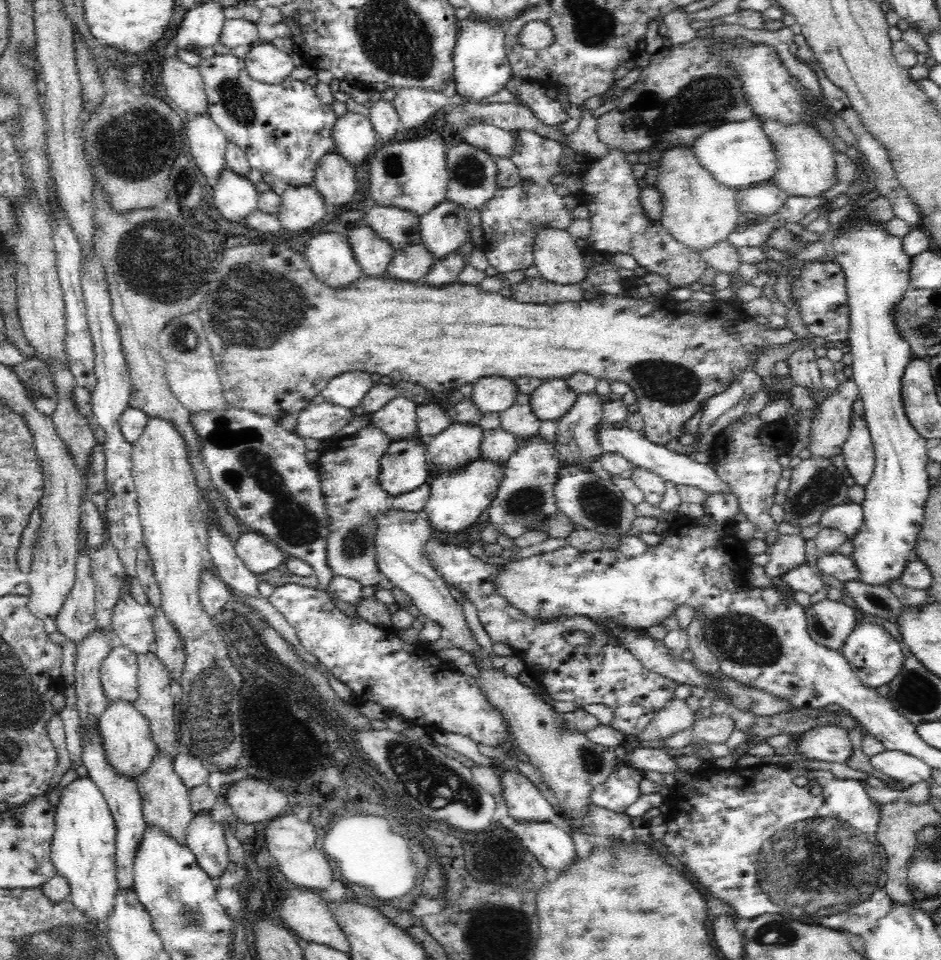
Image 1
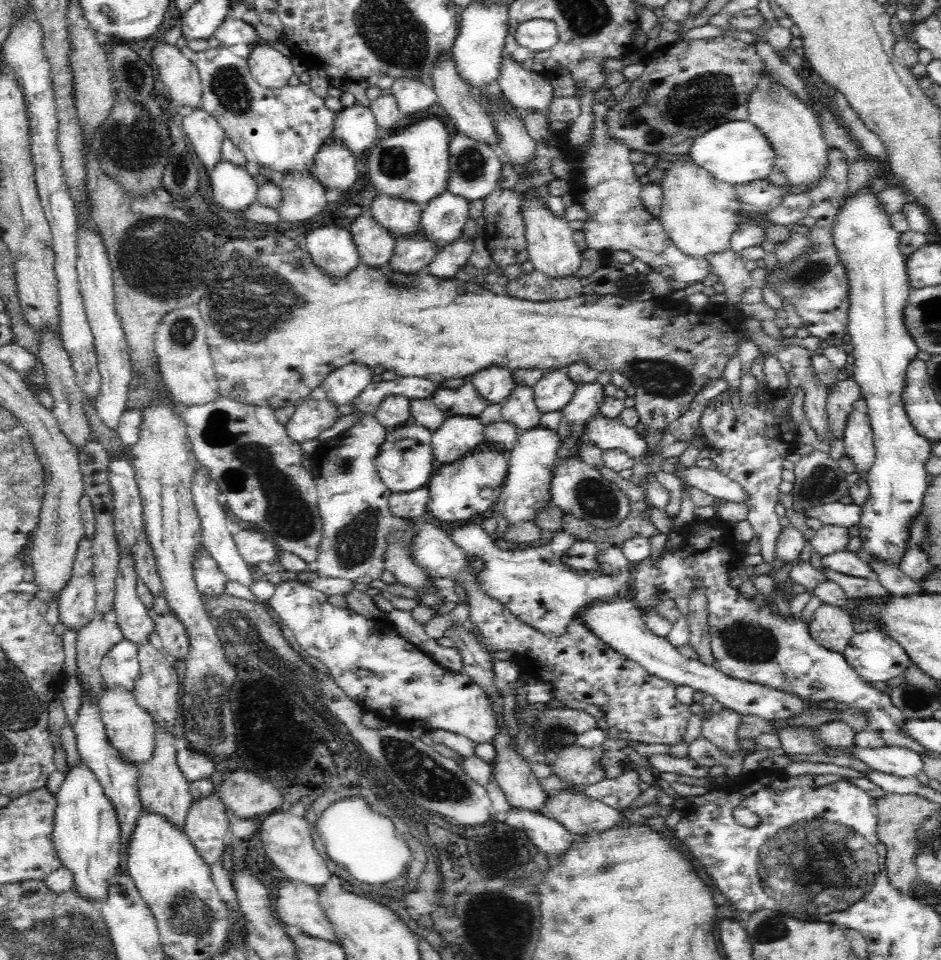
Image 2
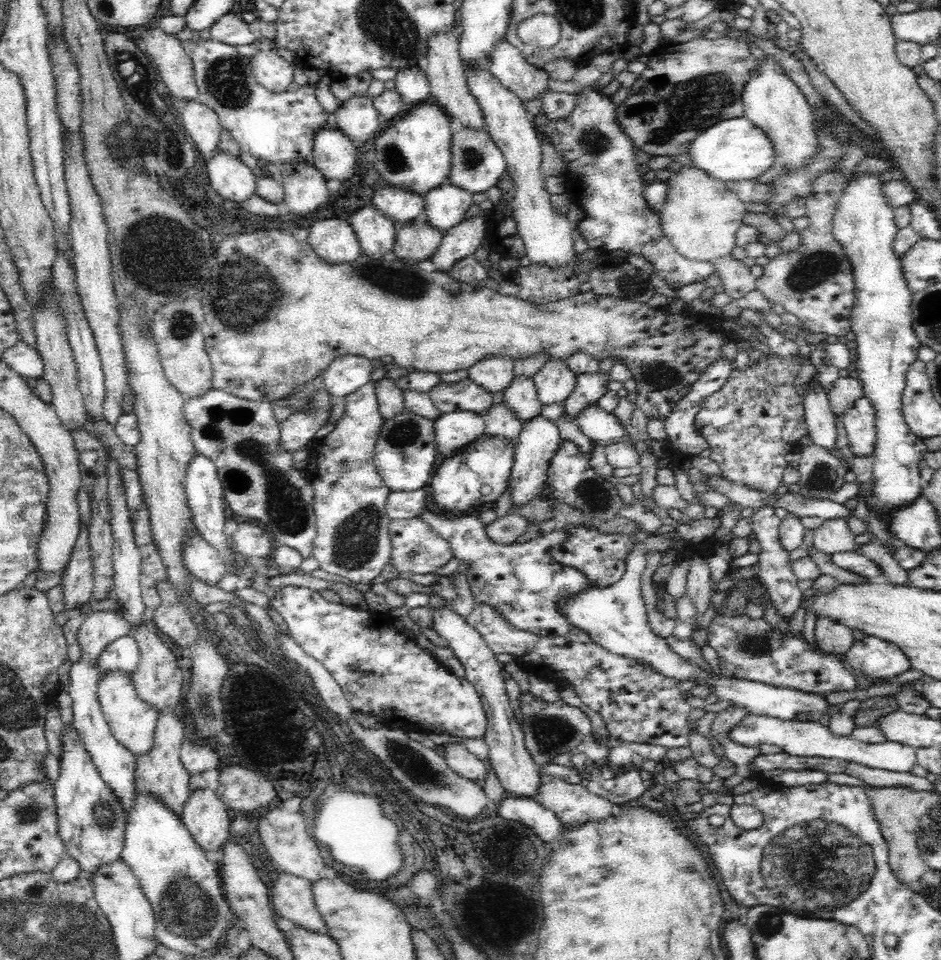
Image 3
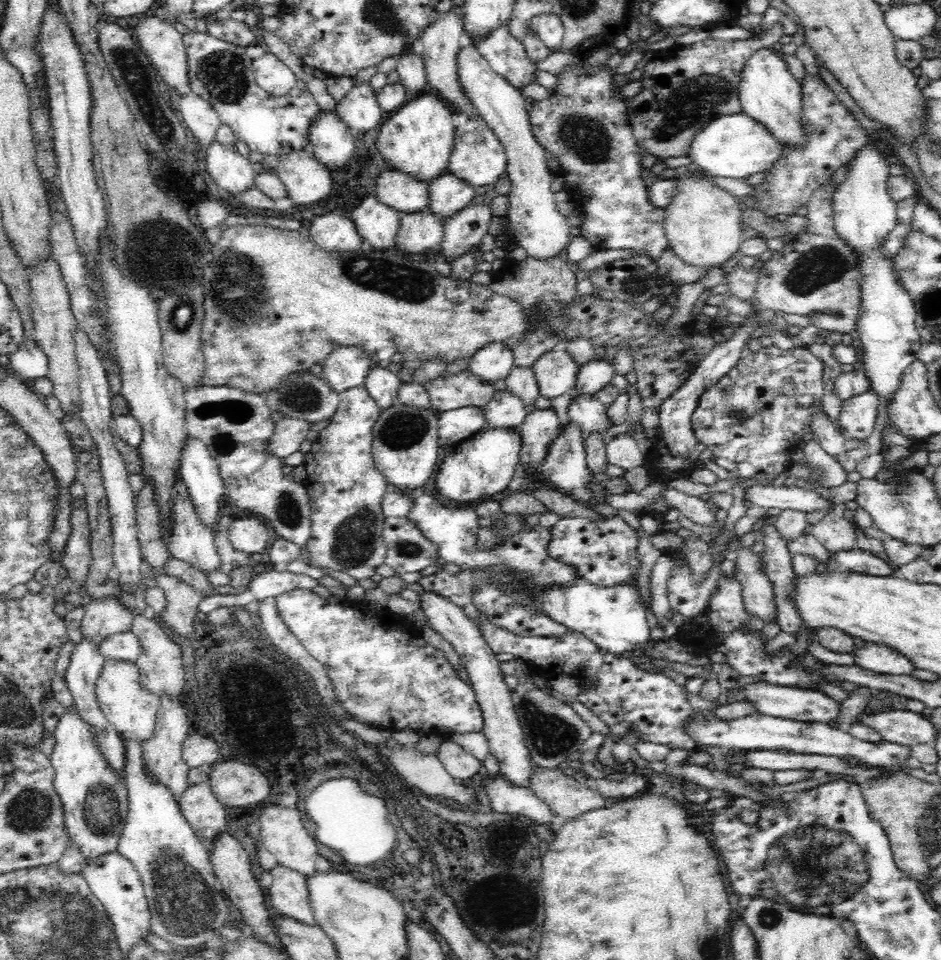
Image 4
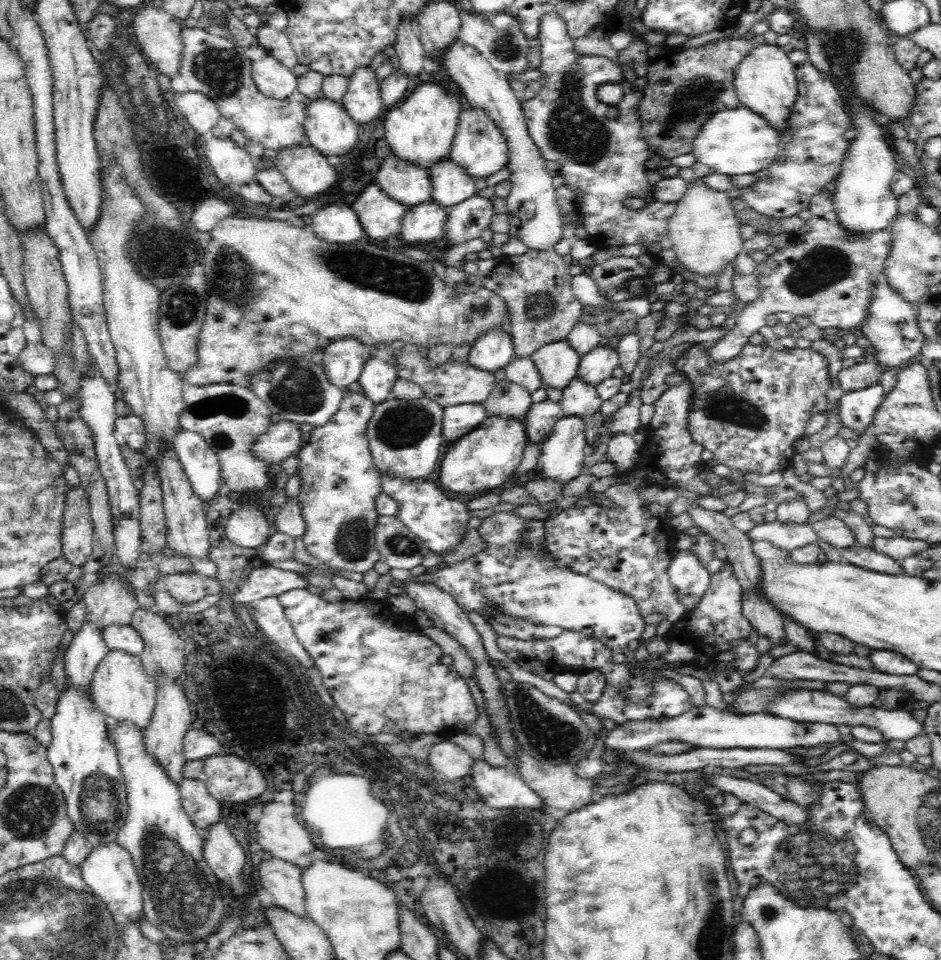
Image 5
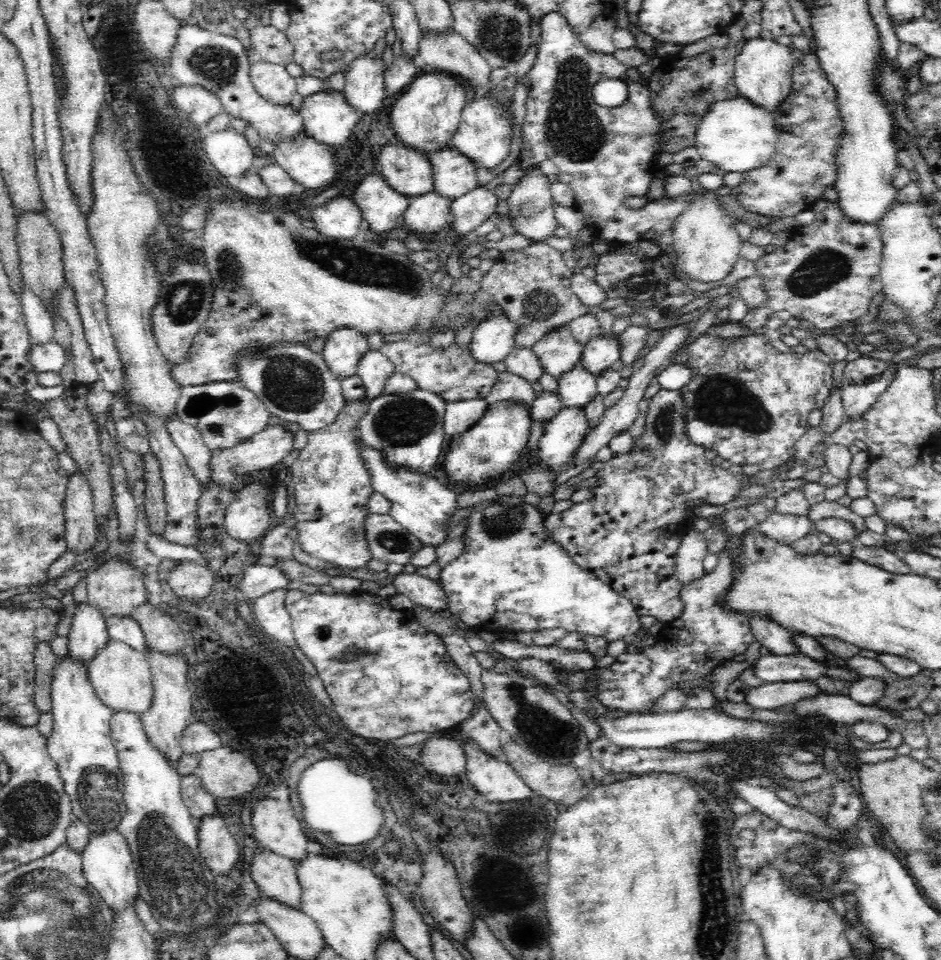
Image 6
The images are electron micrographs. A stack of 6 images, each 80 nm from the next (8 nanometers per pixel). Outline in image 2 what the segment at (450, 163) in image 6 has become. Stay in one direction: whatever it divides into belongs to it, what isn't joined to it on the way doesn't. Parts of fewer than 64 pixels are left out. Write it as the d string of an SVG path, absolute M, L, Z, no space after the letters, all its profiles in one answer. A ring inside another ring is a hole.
M446 189L423 208L421 231L434 243L437 251L454 245L464 234L463 228L469 220L468 206L468 200L453 196Z

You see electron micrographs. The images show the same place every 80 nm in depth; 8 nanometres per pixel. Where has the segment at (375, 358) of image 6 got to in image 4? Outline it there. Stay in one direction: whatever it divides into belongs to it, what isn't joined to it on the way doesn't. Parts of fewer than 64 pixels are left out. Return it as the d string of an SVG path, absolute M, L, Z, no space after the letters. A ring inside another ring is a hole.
M380 364L368 372L368 378L363 382L367 386L368 394L377 402L381 409L390 409L397 404L399 386L403 382L395 374L395 366Z

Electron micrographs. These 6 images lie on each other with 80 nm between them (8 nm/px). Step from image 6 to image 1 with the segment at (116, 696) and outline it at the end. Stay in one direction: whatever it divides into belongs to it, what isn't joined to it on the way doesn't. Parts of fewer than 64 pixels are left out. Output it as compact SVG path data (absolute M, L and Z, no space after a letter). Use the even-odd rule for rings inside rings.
M108 702L108 708L104 710L104 714L100 718L100 731L103 744L105 745L106 759L108 759L110 765L115 769L115 772L118 772L121 776L138 780L150 768L152 759L158 753L157 747L153 742L148 720L144 715L139 713L132 703Z

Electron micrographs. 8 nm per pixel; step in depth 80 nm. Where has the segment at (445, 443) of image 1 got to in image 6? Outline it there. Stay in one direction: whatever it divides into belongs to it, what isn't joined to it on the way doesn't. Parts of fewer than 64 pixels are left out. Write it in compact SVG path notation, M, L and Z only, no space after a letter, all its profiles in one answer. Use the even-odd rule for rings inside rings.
M485 399L447 403L444 415L444 432L456 437L471 429L483 417L488 406Z

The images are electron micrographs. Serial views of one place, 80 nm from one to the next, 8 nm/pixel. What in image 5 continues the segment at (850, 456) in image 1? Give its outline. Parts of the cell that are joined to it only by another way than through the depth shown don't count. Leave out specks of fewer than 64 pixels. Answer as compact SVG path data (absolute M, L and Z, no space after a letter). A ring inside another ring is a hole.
M880 383L859 391L844 391L839 405L842 426L851 428L856 433L867 429L874 421L873 412L883 400L884 388Z

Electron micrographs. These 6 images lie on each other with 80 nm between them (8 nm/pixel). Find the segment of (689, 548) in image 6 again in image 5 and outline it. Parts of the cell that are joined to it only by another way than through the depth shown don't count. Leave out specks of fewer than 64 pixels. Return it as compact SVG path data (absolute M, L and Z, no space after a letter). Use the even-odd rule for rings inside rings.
M688 549L677 551L666 571L680 604L684 605L686 611L693 609L708 588L712 576L708 569L700 563L698 555Z

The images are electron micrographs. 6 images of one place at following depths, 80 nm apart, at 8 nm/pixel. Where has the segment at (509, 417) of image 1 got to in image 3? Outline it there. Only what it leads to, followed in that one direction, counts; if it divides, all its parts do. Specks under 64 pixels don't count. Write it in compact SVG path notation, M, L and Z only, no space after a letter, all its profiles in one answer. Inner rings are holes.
M516 376L505 388L503 402L522 421L522 425L540 414L541 404L533 378Z

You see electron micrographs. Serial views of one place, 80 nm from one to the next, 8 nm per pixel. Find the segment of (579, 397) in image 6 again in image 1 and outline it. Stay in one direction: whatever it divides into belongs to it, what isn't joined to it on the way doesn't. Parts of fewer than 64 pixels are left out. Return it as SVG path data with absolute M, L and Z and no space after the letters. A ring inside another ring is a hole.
M602 421L599 427L599 443L603 447L604 453L616 453L628 459L634 467L640 467L647 471L658 474L662 480L670 480L676 485L694 486L700 488L707 494L716 494L717 491L722 494L732 494L732 489L728 488L728 484L720 480L720 475L710 464L695 461L690 455L680 454L672 451L670 448L660 446L650 442L641 431L616 427L616 425L608 425Z

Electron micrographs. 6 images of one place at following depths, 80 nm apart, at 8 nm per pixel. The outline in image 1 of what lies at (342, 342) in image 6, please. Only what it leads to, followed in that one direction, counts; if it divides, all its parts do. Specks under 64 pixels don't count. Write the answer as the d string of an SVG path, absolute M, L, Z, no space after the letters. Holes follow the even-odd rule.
M354 370L334 378L321 390L321 394L333 405L352 409L360 404L372 387L370 374Z

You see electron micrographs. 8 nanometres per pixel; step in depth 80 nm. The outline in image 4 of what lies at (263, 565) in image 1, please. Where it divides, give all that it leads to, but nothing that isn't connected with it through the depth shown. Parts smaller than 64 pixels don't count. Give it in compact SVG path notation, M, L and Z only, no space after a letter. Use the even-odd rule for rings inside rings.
M234 518L229 524L226 532L229 534L229 540L236 550L258 555L271 544L273 536L268 530L267 524L258 518Z

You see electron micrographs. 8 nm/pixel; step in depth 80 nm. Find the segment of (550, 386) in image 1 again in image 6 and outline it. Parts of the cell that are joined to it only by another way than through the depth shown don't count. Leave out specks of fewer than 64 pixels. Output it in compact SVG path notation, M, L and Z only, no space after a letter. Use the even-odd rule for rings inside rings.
M569 325L547 332L531 349L544 373L552 375L557 382L575 369L583 351Z

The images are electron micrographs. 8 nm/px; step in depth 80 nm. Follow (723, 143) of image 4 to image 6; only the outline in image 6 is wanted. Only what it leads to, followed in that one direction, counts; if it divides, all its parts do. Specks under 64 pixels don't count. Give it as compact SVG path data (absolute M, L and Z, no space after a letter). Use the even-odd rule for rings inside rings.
M737 94L734 100L724 100L709 106L695 134L700 158L712 162L728 173L746 173L763 167L775 153L779 139L772 113L752 104Z

